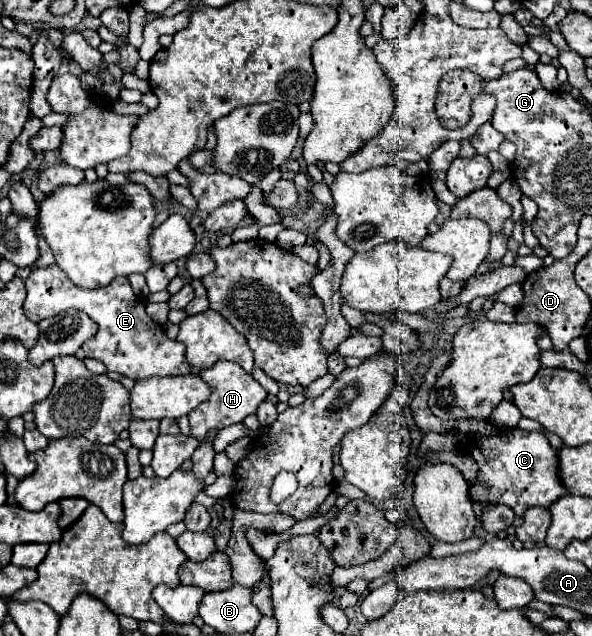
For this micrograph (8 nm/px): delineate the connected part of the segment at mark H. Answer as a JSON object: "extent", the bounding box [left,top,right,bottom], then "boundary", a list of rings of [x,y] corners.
{"extent":[188,361,268,437],"boundary":[[[218,361],[214,367],[200,371],[200,377],[212,387],[212,395],[188,415],[194,437],[204,437],[210,429],[222,429],[222,427],[244,421],[248,415],[256,413],[258,405],[268,395],[264,387],[252,375],[248,375],[244,369],[228,361]]]}

